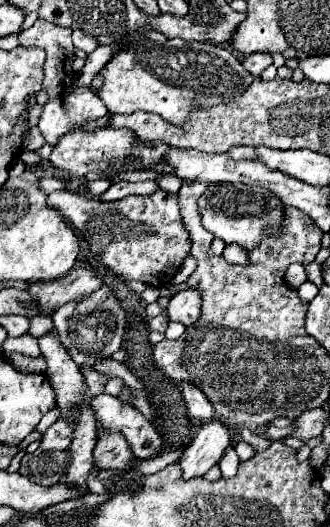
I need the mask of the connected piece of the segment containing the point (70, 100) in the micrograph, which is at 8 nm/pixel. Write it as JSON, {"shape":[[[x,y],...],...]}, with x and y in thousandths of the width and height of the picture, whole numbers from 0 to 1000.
{"shape":[[[121,34],[85,57],[67,57],[55,65],[55,83],[61,87],[79,87],[79,91],[127,91],[139,99],[127,171],[145,175],[145,194],[127,201],[127,216],[121,216],[115,243],[133,254],[139,269],[158,273],[158,277],[170,273],[170,266],[188,254],[212,250],[242,231],[255,231],[255,228],[291,228],[291,224],[327,216],[315,194],[279,171],[242,167],[224,156],[218,118],[224,118],[230,102],[224,102],[224,87],[218,87],[212,65],[218,65],[212,53],[188,53],[188,49],[170,49],[170,46],[145,46],[133,38],[121,38]]]}

